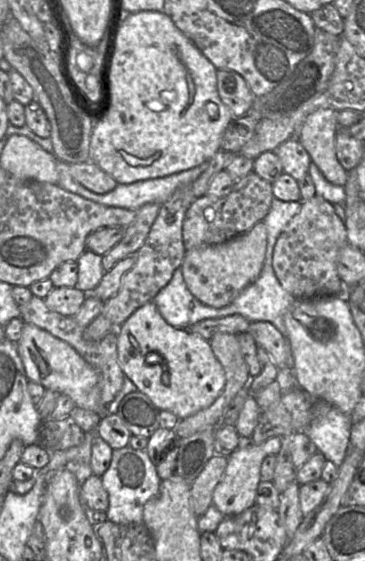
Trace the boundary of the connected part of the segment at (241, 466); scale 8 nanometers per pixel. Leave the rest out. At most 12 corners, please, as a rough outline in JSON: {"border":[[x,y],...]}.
{"border":[[280,437],[243,442],[230,456],[212,505],[225,517],[256,504],[262,462]]}

